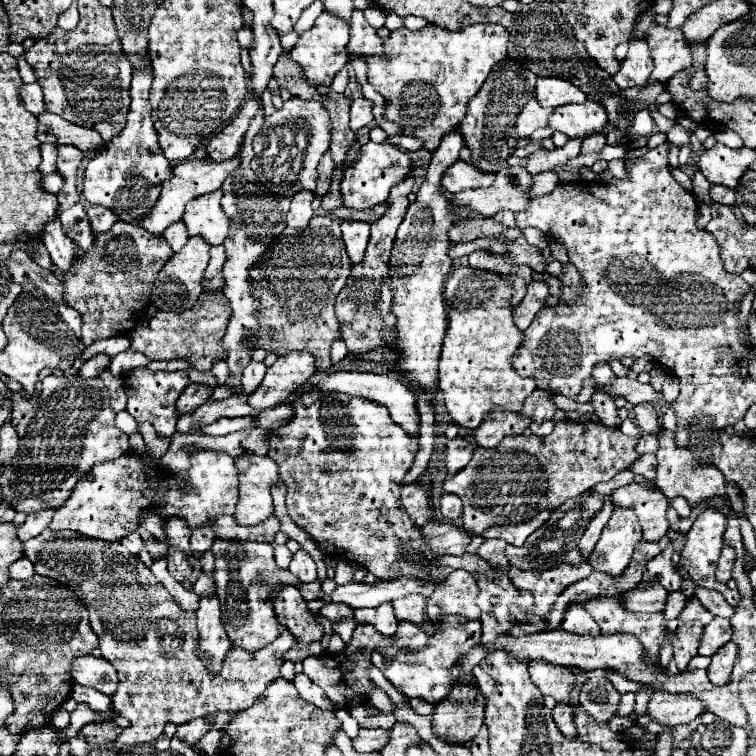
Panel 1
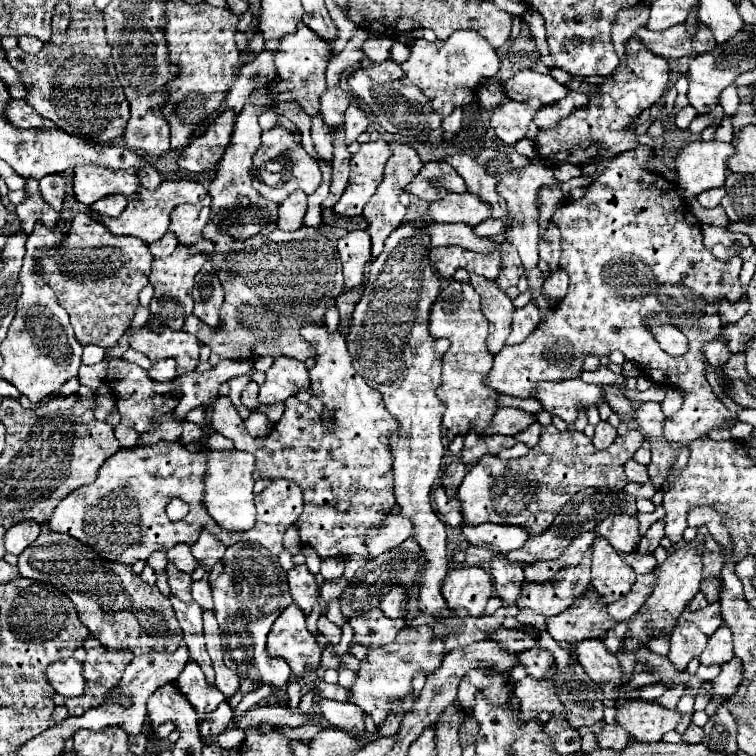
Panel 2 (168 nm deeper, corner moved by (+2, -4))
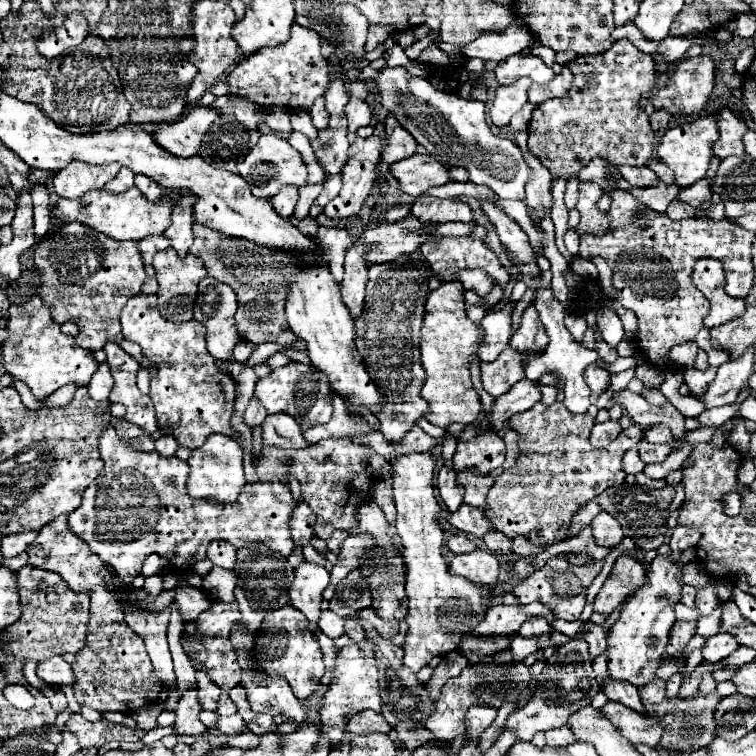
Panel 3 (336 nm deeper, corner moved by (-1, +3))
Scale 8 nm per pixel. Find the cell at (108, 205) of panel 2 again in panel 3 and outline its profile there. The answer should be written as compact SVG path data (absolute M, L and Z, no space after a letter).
M122 167L118 177L114 181L110 181L110 185L104 185L106 189L110 189L112 193L122 193L122 191L128 191L130 187L134 187L134 171L132 169L126 169Z

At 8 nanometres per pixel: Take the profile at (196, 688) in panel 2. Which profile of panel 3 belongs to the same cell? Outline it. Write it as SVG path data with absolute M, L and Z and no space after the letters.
M194 689L186 691L174 711L176 713L176 721L174 721L176 735L202 735L206 731L206 727L198 719L200 711L202 709L198 703L198 693Z

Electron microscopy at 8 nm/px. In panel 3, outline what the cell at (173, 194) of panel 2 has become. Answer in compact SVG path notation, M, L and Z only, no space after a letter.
M136 187L118 195L106 189L92 189L80 199L54 199L52 215L58 217L62 223L82 223L116 241L138 241L146 235L162 235L168 229L172 205L172 195L164 195L162 201L158 201L158 205L150 205L150 201L146 201L146 197L142 197L142 193L138 193Z

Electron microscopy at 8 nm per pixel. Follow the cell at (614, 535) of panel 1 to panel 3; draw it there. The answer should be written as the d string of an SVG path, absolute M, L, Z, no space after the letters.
M618 557L612 567L612 573L604 581L598 597L594 599L594 611L608 619L610 613L616 611L616 607L626 597L630 597L638 587L646 583L648 583L646 571L638 561L630 557Z

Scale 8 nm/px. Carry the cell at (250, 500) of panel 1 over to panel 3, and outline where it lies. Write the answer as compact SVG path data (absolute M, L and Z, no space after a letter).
M222 435L208 437L202 447L190 453L188 465L190 465L190 473L186 487L190 497L194 499L214 499L222 503L236 501L238 493L242 491L242 485L246 485L244 469L242 469L242 447L230 437L222 437Z

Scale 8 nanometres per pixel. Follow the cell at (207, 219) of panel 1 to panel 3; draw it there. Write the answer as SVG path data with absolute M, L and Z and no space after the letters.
M180 197L178 203L172 209L172 225L164 231L164 235L170 239L172 249L176 249L178 257L188 255L188 247L192 245L192 223L194 217L190 213L190 205L194 205L194 197Z

